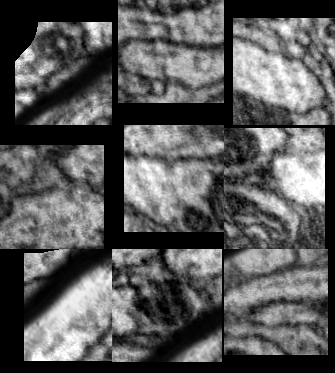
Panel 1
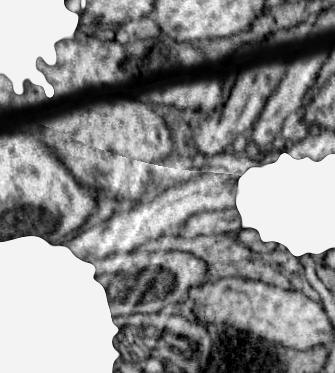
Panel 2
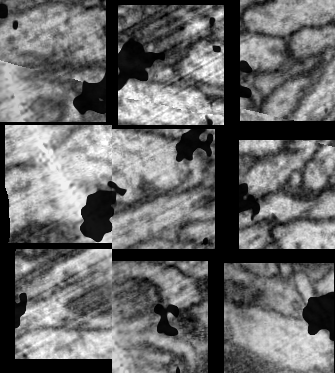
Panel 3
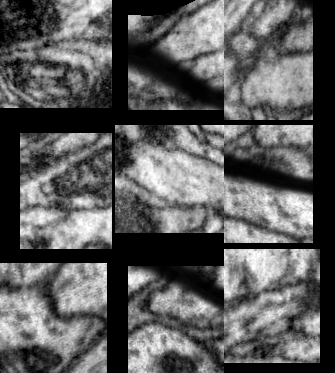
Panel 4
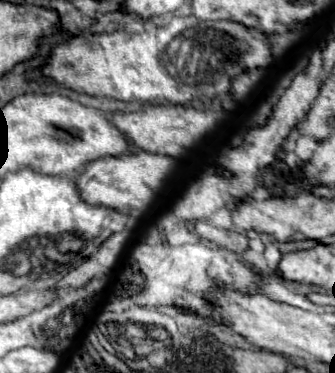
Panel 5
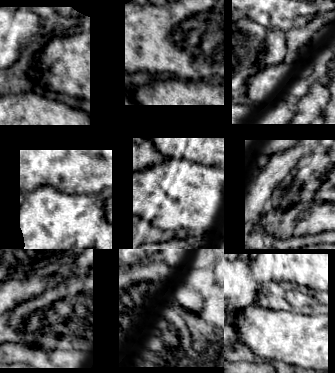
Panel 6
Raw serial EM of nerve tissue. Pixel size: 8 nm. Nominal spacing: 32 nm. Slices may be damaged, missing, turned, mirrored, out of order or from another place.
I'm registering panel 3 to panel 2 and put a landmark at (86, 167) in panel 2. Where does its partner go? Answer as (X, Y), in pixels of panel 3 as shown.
(89, 176)

